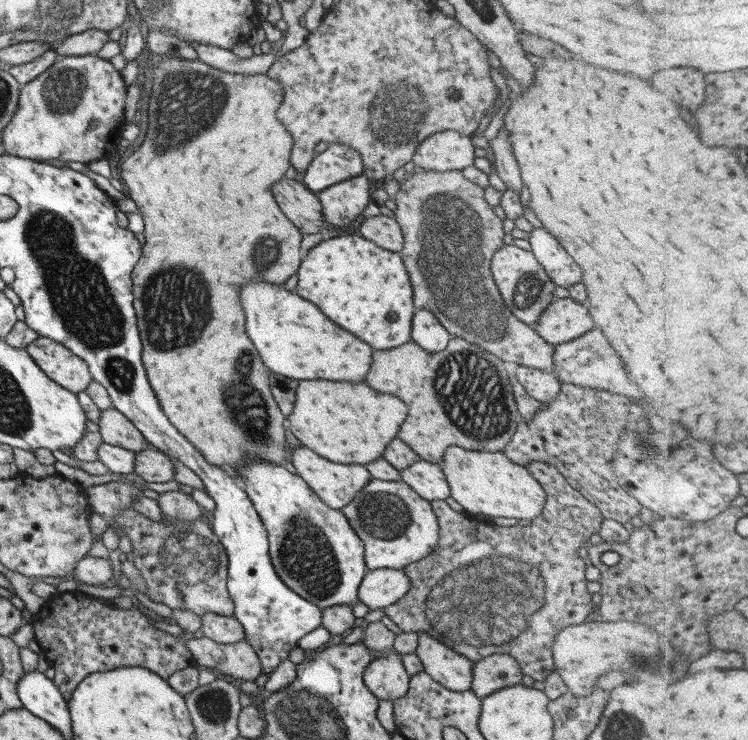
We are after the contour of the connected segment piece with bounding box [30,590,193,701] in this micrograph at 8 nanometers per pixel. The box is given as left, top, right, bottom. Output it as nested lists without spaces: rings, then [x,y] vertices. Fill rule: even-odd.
[[[78,590],[56,593],[44,601],[41,608],[31,616],[30,625],[34,640],[49,663],[49,674],[57,691],[64,701],[87,674],[115,670],[121,666],[141,667],[152,670],[162,679],[169,678],[173,672],[192,666],[191,654],[185,648],[185,639],[173,629],[161,626],[156,618],[134,603],[129,609],[119,609],[115,605],[87,596]]]

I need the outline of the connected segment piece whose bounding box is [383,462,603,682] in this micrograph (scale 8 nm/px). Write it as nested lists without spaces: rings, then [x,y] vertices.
[[[529,462],[526,470],[541,486],[546,500],[542,511],[526,527],[517,524],[485,526],[485,522],[478,522],[452,510],[445,501],[429,501],[439,526],[438,542],[428,556],[402,568],[403,573],[409,577],[409,590],[386,606],[383,614],[403,633],[429,634],[429,638],[437,639],[437,642],[444,643],[449,650],[472,662],[489,654],[507,654],[517,661],[523,675],[542,682],[547,674],[555,671],[551,656],[555,634],[565,626],[583,623],[591,612],[591,608],[565,608],[565,616],[573,622],[545,622],[545,618],[541,618],[541,610],[545,610],[545,596],[549,596],[549,592],[555,594],[555,590],[573,590],[571,594],[567,594],[565,604],[589,606],[592,603],[583,576],[585,565],[577,550],[591,534],[598,532],[603,518],[600,510],[587,499],[581,498],[577,490],[569,487],[553,466]]]

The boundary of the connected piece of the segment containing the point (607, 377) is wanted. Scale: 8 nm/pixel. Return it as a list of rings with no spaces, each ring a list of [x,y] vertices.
[[[598,328],[589,329],[569,342],[554,345],[552,375],[562,384],[569,383],[587,388],[635,397],[635,384],[623,370],[623,362]]]

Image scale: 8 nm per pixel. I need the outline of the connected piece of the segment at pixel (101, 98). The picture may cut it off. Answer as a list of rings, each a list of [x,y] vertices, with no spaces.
[[[85,55],[85,56],[65,56],[58,57],[52,66],[49,66],[42,74],[39,74],[36,78],[33,78],[25,85],[21,85],[19,89],[19,99],[17,99],[17,106],[11,119],[5,123],[3,129],[1,129],[1,148],[5,155],[15,156],[25,159],[35,159],[37,161],[44,161],[48,158],[55,158],[55,160],[61,160],[63,162],[82,162],[89,163],[91,160],[99,160],[107,158],[111,152],[113,152],[121,138],[121,132],[125,122],[123,120],[123,108],[125,100],[126,85],[120,78],[119,72],[112,68],[112,65],[107,59],[101,59],[97,55]]]

